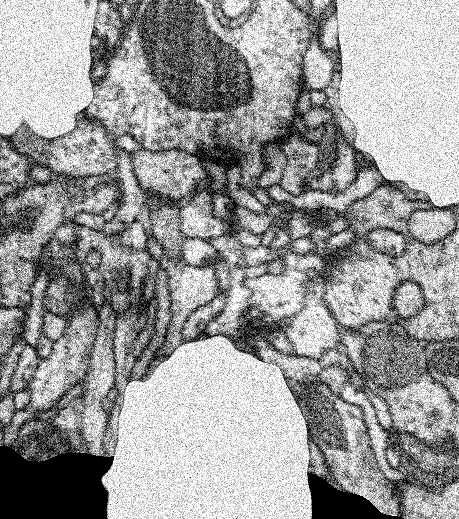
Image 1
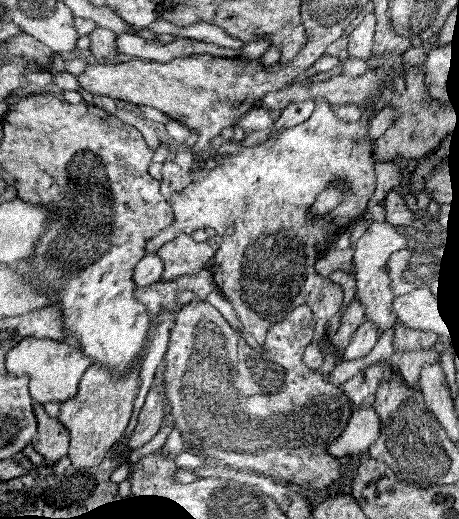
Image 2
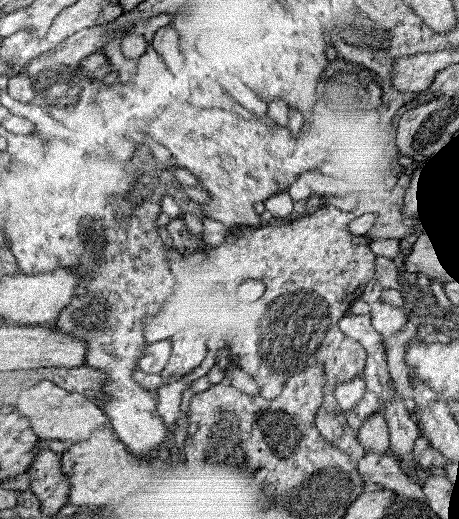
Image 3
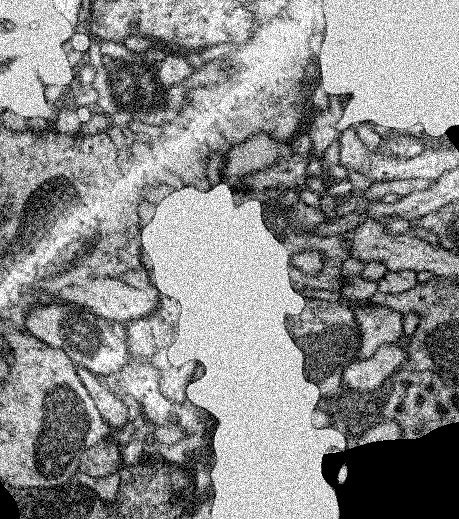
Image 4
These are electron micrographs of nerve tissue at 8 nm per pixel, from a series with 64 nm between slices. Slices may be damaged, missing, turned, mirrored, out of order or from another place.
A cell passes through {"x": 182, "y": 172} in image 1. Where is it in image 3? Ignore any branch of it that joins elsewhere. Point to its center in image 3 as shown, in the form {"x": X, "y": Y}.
{"x": 189, "y": 348}

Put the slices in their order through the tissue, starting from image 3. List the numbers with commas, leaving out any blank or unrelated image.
3, 2, 4, 1

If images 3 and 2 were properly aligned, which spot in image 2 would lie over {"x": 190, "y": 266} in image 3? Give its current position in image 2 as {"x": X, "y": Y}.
{"x": 179, "y": 196}

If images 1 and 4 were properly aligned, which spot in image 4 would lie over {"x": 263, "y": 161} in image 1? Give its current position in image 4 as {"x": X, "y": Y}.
{"x": 104, "y": 151}

